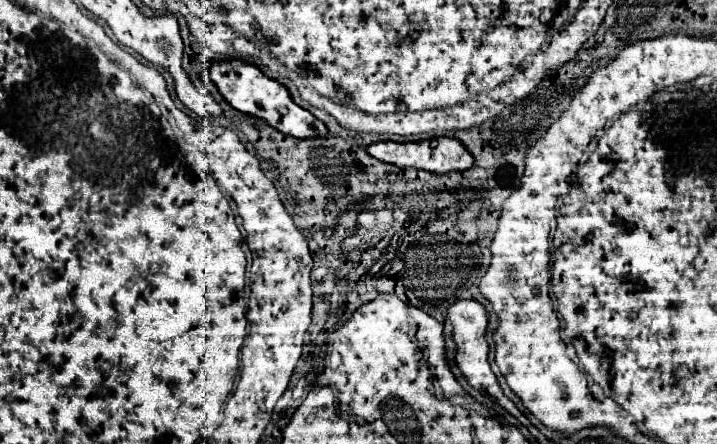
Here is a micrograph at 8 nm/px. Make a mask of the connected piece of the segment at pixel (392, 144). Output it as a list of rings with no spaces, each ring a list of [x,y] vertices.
[[[438,137],[434,139],[434,145],[430,139],[426,141],[418,141],[418,143],[396,143],[396,141],[378,141],[366,147],[366,151],[384,163],[392,163],[398,167],[416,167],[416,169],[424,169],[430,173],[450,173],[450,171],[466,171],[474,165],[472,155],[468,153],[468,149],[452,137]]]

